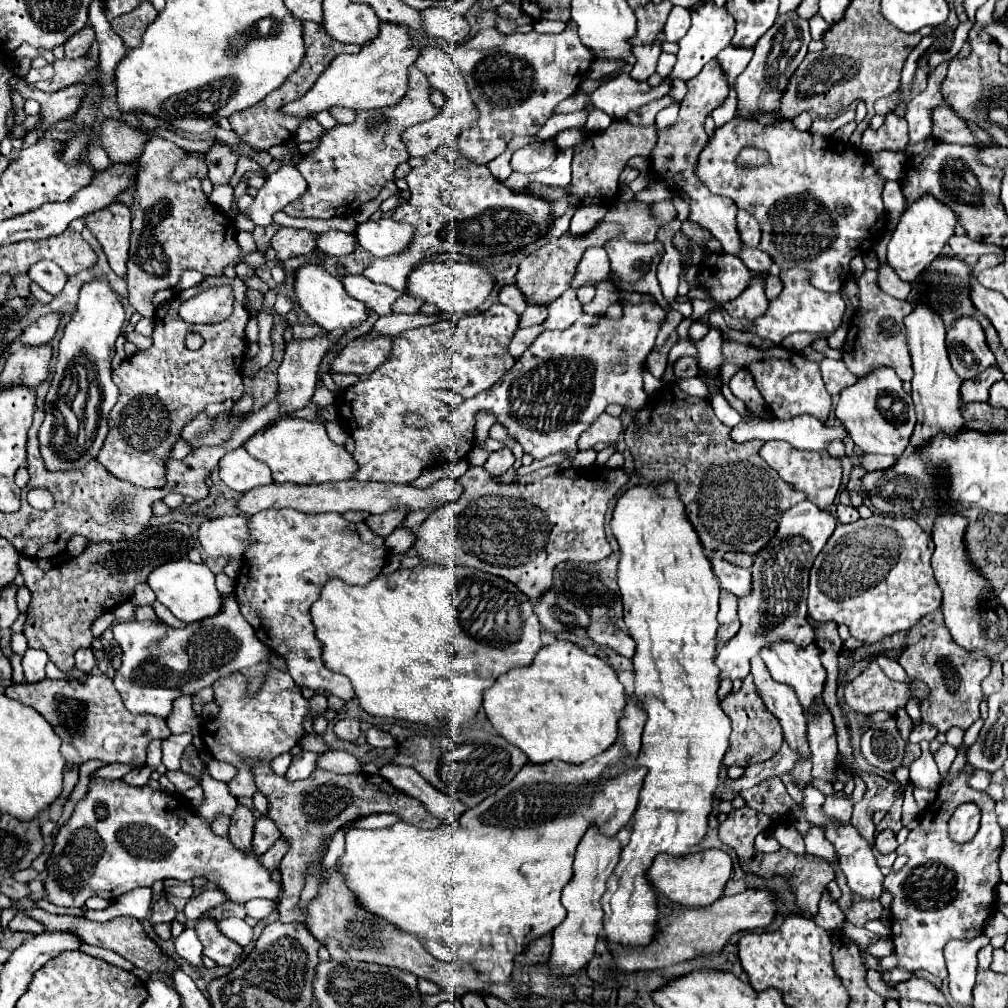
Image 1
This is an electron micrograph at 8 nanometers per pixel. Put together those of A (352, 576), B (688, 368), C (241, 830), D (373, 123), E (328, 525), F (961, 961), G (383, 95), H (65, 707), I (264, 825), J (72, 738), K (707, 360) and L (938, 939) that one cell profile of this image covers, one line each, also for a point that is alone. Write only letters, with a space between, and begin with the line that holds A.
A E
B
C
D
F
G
H J
I
K
L

